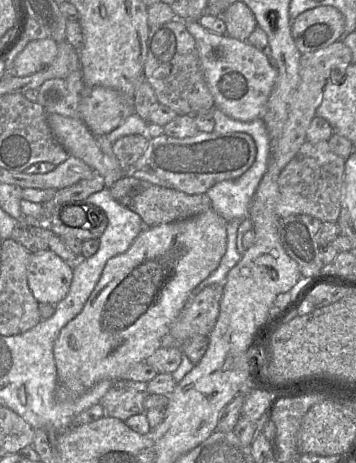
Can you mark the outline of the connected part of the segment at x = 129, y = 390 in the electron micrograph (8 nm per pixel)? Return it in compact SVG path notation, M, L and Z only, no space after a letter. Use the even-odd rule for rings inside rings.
M118 379L101 398L105 417L126 421L129 417L145 413L144 401L149 395L147 383Z

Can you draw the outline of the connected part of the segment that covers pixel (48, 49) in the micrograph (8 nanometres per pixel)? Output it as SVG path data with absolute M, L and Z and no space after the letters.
M50 37L30 41L14 60L15 76L25 77L42 70L57 54L57 43Z

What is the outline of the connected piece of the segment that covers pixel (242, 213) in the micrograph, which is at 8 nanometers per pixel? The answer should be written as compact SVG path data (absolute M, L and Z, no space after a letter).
M213 109L212 115L215 122L213 130L215 133L245 133L252 137L256 145L257 153L255 161L242 176L234 180L225 180L219 182L206 192L211 201L211 208L226 222L231 220L243 220L248 217L249 206L268 167L270 158L269 133L265 123L261 119L256 119L250 122L242 122L228 117L218 109Z

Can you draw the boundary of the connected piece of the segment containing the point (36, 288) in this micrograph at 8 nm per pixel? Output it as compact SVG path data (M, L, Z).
M50 249L30 254L27 280L38 303L55 305L67 295L73 276L72 267Z

